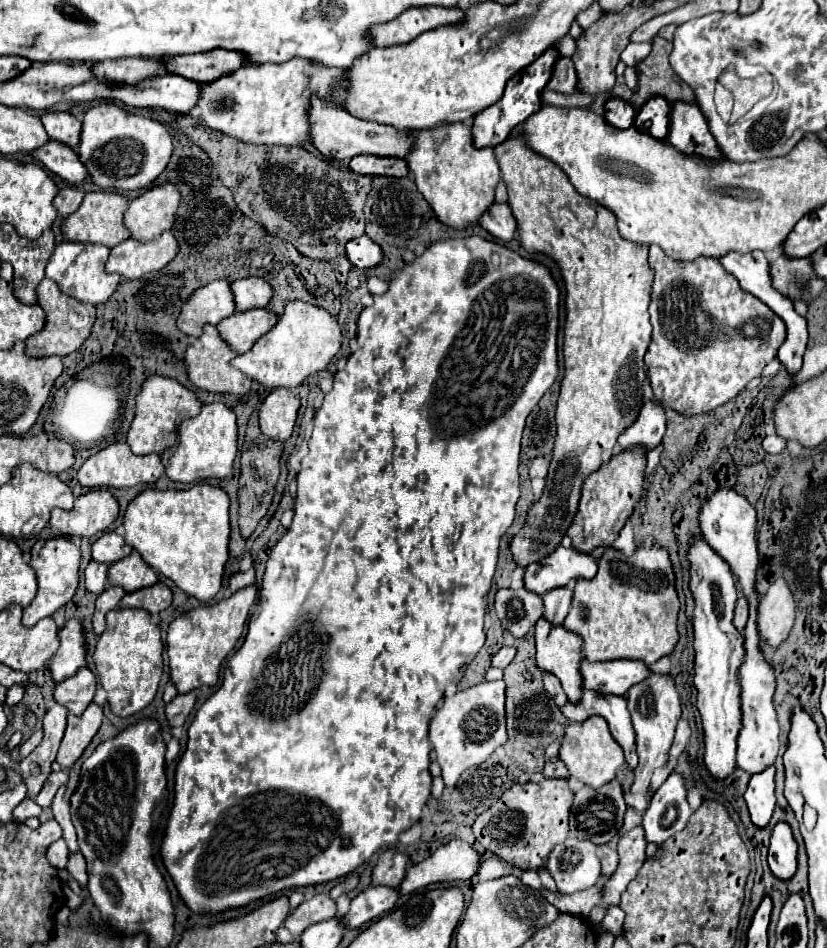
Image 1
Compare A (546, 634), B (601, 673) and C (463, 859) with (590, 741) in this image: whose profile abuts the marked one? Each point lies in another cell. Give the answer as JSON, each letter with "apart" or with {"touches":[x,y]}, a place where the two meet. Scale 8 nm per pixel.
{"A":"apart","B":"apart","C":"apart"}

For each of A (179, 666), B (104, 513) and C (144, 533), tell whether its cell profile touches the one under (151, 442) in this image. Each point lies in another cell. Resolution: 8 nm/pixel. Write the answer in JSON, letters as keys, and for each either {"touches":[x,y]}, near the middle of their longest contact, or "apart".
{"A":"apart","B":"apart","C":"apart"}

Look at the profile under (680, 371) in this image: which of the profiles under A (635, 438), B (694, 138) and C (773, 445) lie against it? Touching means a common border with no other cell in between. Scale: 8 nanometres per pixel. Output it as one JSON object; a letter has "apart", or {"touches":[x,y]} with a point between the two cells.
{"A":{"touches":[662,405]},"B":"apart","C":"apart"}

